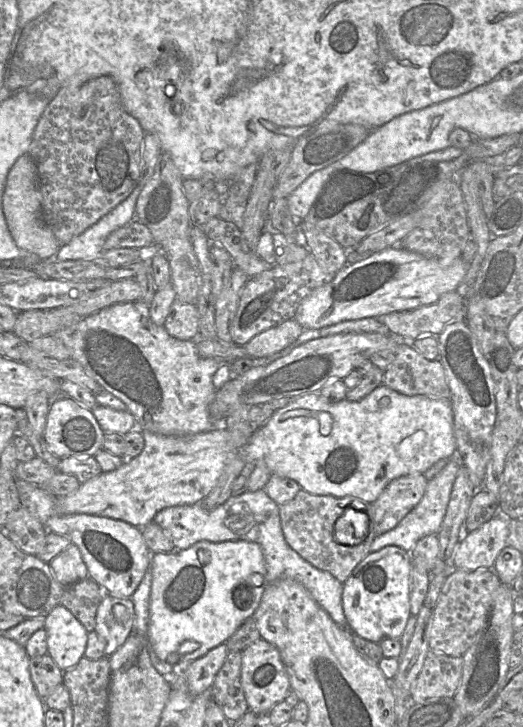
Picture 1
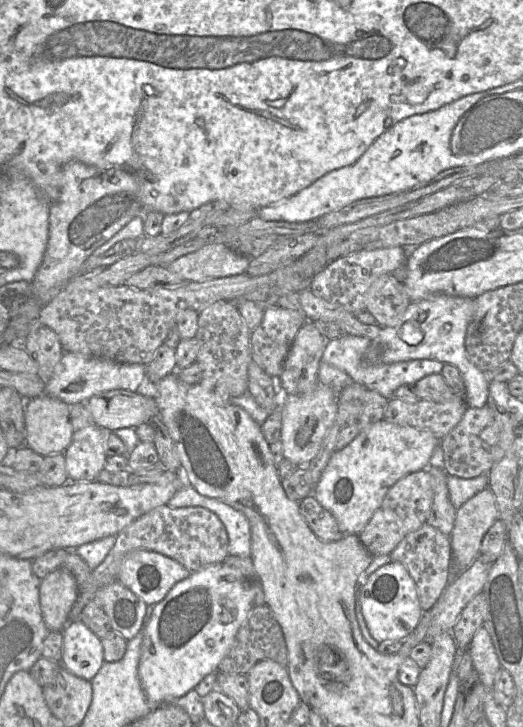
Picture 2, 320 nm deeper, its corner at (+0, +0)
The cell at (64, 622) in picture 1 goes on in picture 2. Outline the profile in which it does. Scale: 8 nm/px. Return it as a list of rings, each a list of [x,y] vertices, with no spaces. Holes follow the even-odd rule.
[[[69,621],[62,630],[61,665],[69,672],[91,680],[104,662],[101,639],[82,621]]]

